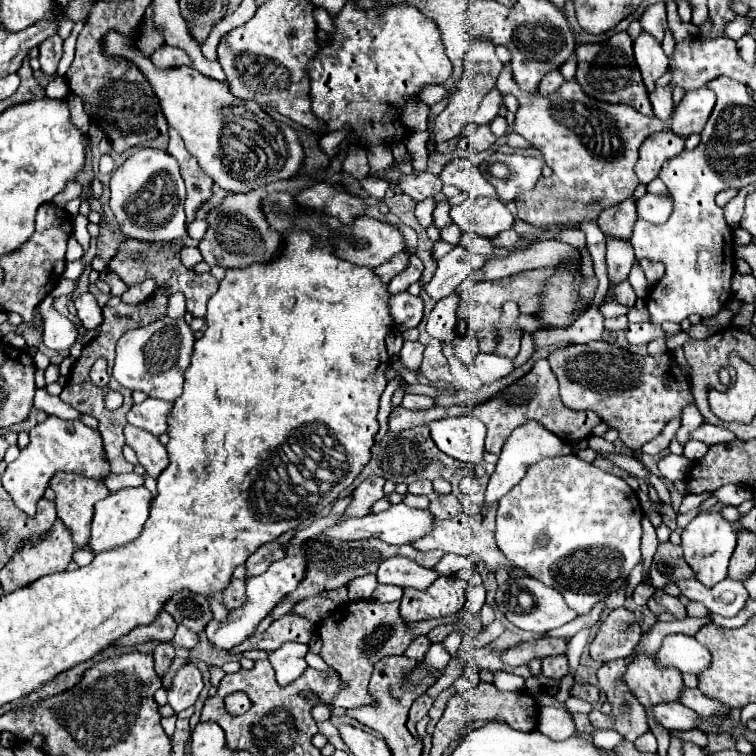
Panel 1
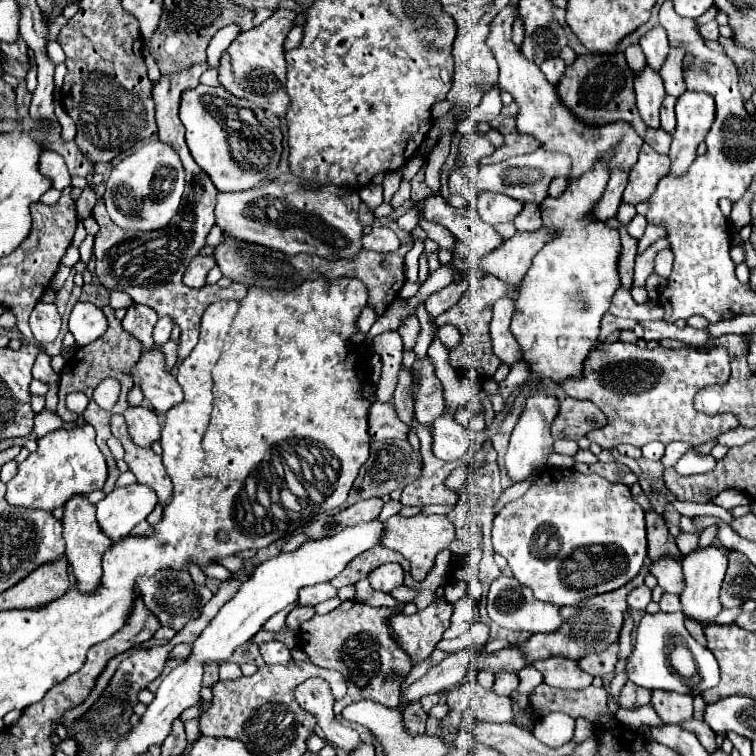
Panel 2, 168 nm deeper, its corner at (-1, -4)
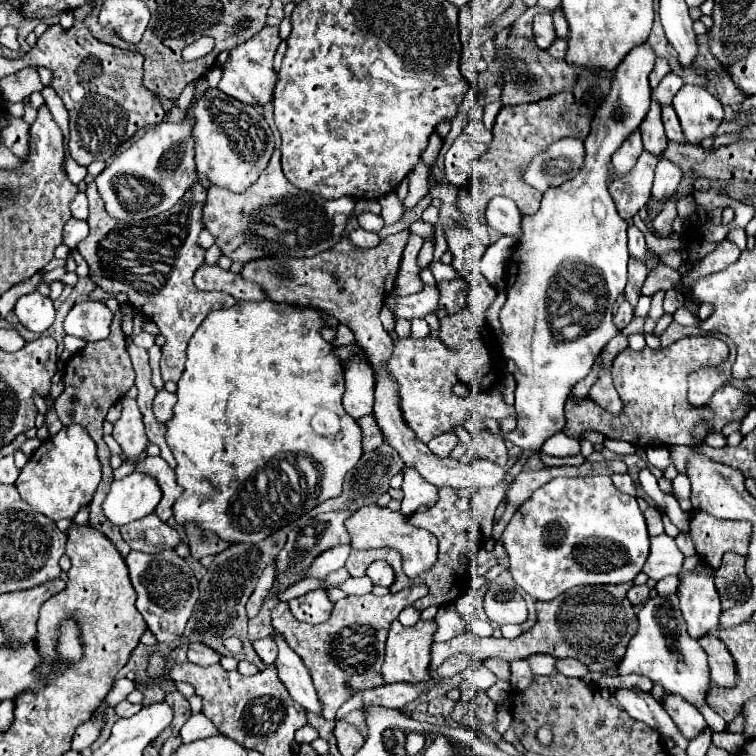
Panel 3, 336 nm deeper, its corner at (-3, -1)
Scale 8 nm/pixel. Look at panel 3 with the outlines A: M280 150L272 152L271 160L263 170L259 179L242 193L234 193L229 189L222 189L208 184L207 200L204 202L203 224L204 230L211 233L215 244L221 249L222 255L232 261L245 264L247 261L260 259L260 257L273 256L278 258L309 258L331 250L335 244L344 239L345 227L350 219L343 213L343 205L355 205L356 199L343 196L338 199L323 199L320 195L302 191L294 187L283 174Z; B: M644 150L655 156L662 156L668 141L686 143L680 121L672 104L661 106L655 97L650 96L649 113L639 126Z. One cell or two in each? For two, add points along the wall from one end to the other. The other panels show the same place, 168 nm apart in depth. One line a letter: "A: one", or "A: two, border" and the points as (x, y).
A: one
B: two, border (662, 106), (661, 121), (664, 135), (668, 140)

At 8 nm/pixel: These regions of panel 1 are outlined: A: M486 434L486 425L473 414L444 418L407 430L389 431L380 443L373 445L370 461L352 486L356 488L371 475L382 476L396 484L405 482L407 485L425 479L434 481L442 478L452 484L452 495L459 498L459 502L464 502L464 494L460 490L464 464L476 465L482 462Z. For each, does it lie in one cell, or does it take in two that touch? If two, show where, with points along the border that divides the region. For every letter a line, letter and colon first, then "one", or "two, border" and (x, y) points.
A: two, border (427, 424), (429, 435), (435, 445), (441, 451), (465, 463)

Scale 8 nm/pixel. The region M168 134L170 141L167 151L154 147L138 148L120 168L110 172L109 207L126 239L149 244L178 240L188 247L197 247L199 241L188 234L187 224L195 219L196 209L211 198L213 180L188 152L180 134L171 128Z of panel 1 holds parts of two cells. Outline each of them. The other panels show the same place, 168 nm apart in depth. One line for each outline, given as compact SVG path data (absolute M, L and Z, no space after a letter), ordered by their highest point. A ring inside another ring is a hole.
M168 129L169 144L167 151L174 156L174 159L179 164L179 170L182 179L185 182L187 191L186 201L184 202L184 209L186 213L186 225L193 222L195 219L195 211L199 208L205 200L209 200L212 195L213 180L203 172L196 158L188 152L182 141L180 134L173 129Z
M154 147L138 148L120 168L114 168L109 176L109 207L126 239L149 244L178 240L188 247L197 247L199 241L193 240L187 231L184 209L187 196L185 182L179 164L168 151Z

